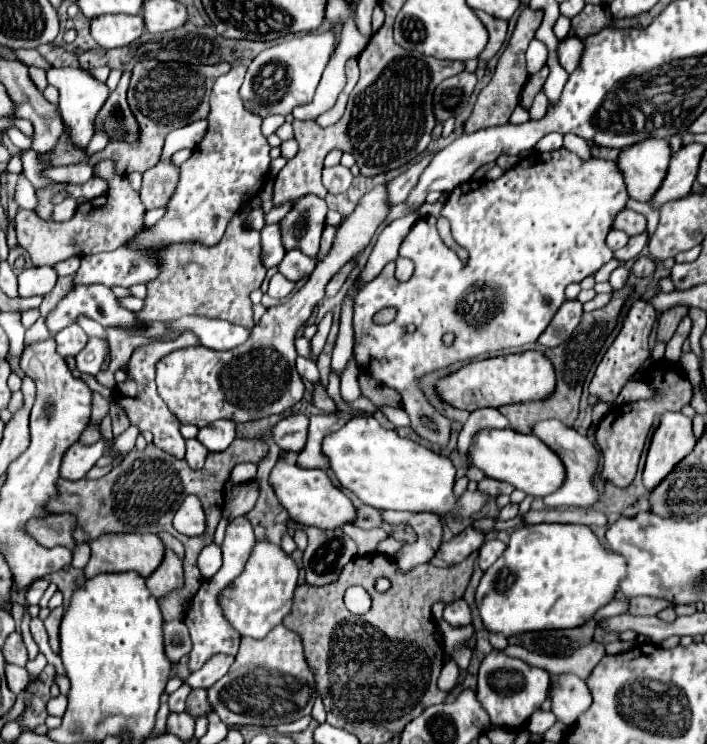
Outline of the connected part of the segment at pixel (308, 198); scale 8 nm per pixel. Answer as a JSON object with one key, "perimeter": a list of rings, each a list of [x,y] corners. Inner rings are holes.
{"perimeter":[[[306,194],[294,202],[290,212],[280,220],[284,250],[300,250],[314,256],[320,248],[328,206],[322,198]]]}

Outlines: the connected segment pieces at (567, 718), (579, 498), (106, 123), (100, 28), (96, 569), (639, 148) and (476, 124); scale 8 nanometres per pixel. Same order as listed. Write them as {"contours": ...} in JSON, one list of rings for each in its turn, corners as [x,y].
{"contours":[[[[560,674],[560,678],[562,680],[552,684],[552,688],[550,688],[552,712],[556,714],[556,718],[562,724],[572,726],[574,720],[578,720],[578,716],[586,708],[590,708],[592,696],[582,678],[574,676],[574,674]]],[[[542,420],[534,426],[534,434],[552,448],[560,460],[566,464],[566,482],[560,490],[544,498],[544,504],[548,508],[592,508],[596,502],[600,502],[600,492],[594,484],[594,476],[600,468],[600,452],[598,448],[582,434],[578,434],[574,428],[558,422],[558,420]]],[[[130,72],[122,74],[122,80],[114,92],[110,92],[108,100],[100,108],[96,120],[94,120],[94,130],[100,132],[104,130],[110,140],[126,140],[130,144],[138,142],[138,122],[134,120],[134,114],[128,106],[126,100],[126,90],[130,82]]],[[[104,14],[92,20],[90,24],[92,38],[102,48],[120,48],[138,40],[144,34],[142,16],[128,14]]],[[[112,534],[112,536],[100,536],[98,540],[90,542],[92,558],[86,564],[86,576],[92,578],[102,572],[138,572],[142,578],[148,578],[158,564],[164,560],[164,544],[156,534]]],[[[642,140],[642,144],[632,144],[620,150],[618,170],[626,180],[630,198],[648,202],[668,170],[672,150],[666,140]]],[[[522,10],[520,18],[518,18],[518,24],[514,28],[514,34],[506,46],[506,50],[502,52],[500,60],[498,60],[498,66],[496,66],[496,72],[490,80],[490,84],[480,92],[478,100],[476,100],[476,106],[464,126],[464,132],[476,132],[480,128],[488,128],[488,126],[500,126],[500,124],[506,124],[512,110],[518,106],[518,96],[520,96],[520,90],[524,86],[524,82],[528,80],[528,74],[526,74],[526,66],[524,66],[524,52],[528,48],[528,42],[534,38],[534,32],[536,28],[540,26],[542,22],[542,12],[540,10]]]]}

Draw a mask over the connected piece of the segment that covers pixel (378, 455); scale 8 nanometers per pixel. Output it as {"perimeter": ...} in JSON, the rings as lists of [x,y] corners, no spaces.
{"perimeter":[[[372,416],[350,418],[344,428],[324,438],[322,452],[330,458],[330,468],[342,486],[352,490],[364,504],[378,510],[432,512],[438,516],[452,514],[456,518],[470,518],[490,500],[486,492],[478,490],[466,490],[462,496],[454,496],[456,468],[450,458],[444,458],[414,440],[400,438],[394,430],[384,430]]]}

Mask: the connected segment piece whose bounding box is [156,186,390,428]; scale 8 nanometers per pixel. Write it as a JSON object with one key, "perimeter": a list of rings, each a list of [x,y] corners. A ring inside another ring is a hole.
{"perimeter":[[[374,186],[358,202],[356,210],[342,222],[330,254],[318,262],[308,282],[280,306],[268,308],[254,326],[246,344],[226,352],[214,352],[202,346],[180,348],[156,364],[158,394],[182,424],[196,424],[202,428],[220,418],[230,418],[234,422],[260,420],[292,408],[302,398],[304,384],[296,370],[296,330],[308,320],[312,308],[324,298],[328,280],[372,240],[388,210],[386,188]]]}

